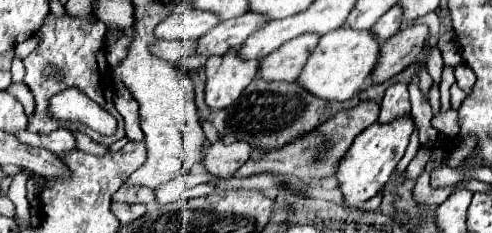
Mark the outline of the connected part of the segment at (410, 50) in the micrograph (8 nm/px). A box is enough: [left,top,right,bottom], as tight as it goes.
[372,24,428,82]

